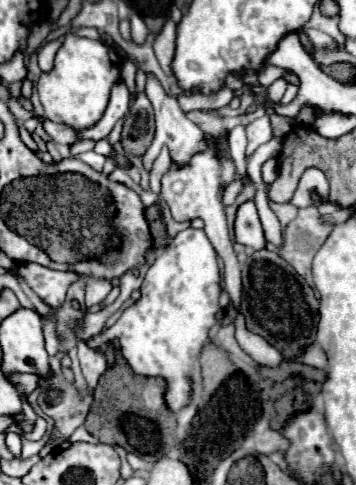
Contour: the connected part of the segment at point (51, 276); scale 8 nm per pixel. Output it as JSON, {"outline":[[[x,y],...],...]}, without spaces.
{"outline":[[[36,263],[19,264],[18,272],[25,282],[30,284],[30,288],[54,310],[64,304],[68,286],[74,280],[82,278],[74,272],[56,272]]]}

